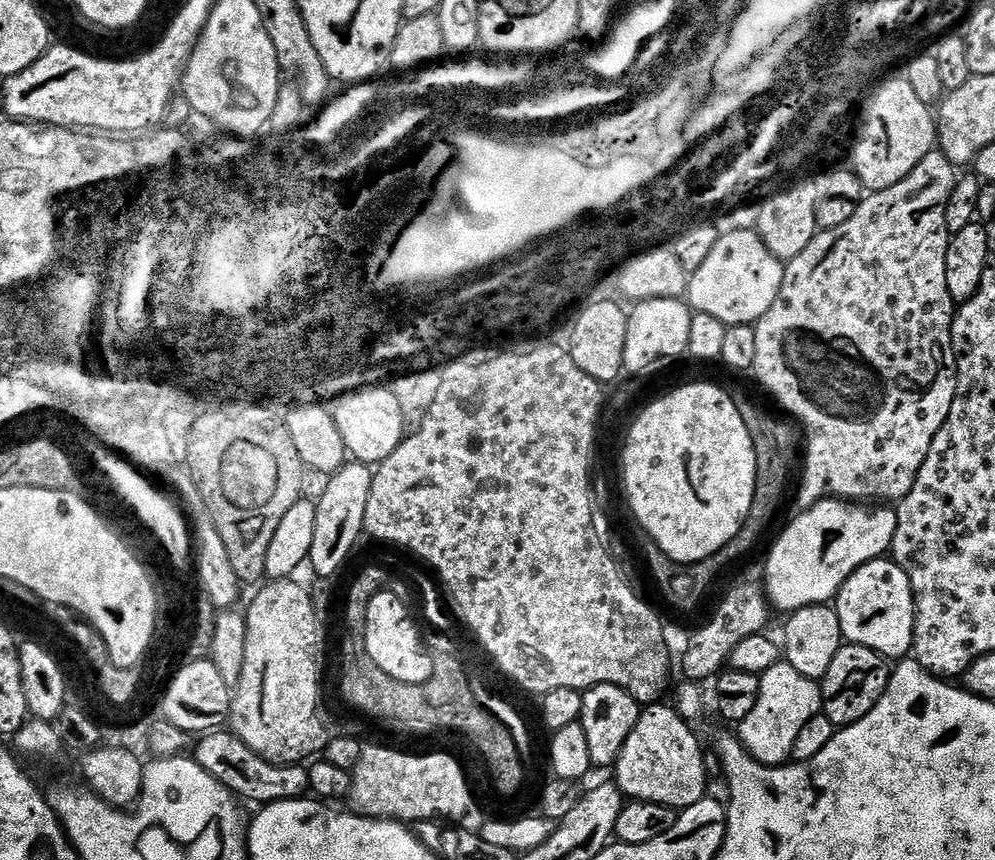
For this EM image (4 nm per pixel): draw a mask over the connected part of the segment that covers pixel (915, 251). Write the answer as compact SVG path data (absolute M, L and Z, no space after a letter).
M933 150L930 154L926 154L926 158L922 158L922 162L918 162L918 166L914 166L914 170L910 170L910 174L906 174L906 178L902 178L902 182L898 182L881 192L873 192L861 204L856 205L854 216L848 222L843 222L842 225L834 229L817 231L816 237L810 242L810 246L806 246L806 250L802 250L802 254L798 254L798 258L787 261L782 290L778 294L774 306L770 306L770 310L766 310L766 314L762 314L762 318L757 320L754 325L757 338L755 339L755 355L751 371L754 375L756 374L757 382L789 412L787 415L793 421L800 420L801 425L799 424L799 427L801 429L804 427L808 431L808 445L805 448L803 445L802 448L804 477L800 480L801 505L799 507L801 509L812 508L816 503L825 498L839 498L843 501L853 502L899 502L903 500L905 494L914 486L914 482L918 478L918 470L922 470L922 462L926 462L926 454L930 454L930 446L934 442L938 430L942 430L942 426L950 414L950 406L954 406L954 398L956 397L956 355L952 349L952 320L956 316L958 304L950 294L950 286L946 286L946 254L948 253L948 241L950 239L950 233L948 231L948 203L956 189L957 179L957 166L952 164L940 150Z

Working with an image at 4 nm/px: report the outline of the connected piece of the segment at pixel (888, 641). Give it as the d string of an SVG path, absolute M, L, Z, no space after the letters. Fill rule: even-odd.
M891 558L872 560L854 570L834 599L845 641L866 646L889 662L899 662L912 651L916 599L902 570Z

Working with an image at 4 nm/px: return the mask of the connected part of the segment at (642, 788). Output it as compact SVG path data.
M667 703L649 704L641 711L634 730L630 730L630 738L626 738L626 746L622 746L620 756L614 765L614 783L625 797L632 800L658 802L677 810L694 806L694 802L705 799L710 777L704 765L705 749L700 748L700 740L692 733L687 719L681 716L675 707L667 708Z

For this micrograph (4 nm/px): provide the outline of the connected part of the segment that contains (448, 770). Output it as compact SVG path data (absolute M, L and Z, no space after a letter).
M368 746L351 774L351 811L358 816L397 822L464 822L476 808L463 766L444 752L436 752L433 756L411 756L408 752L395 752L392 748Z

